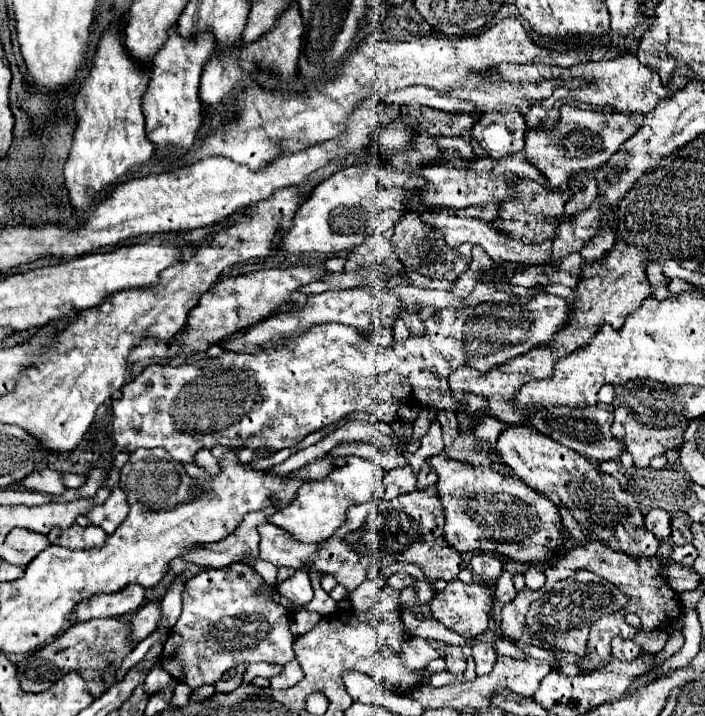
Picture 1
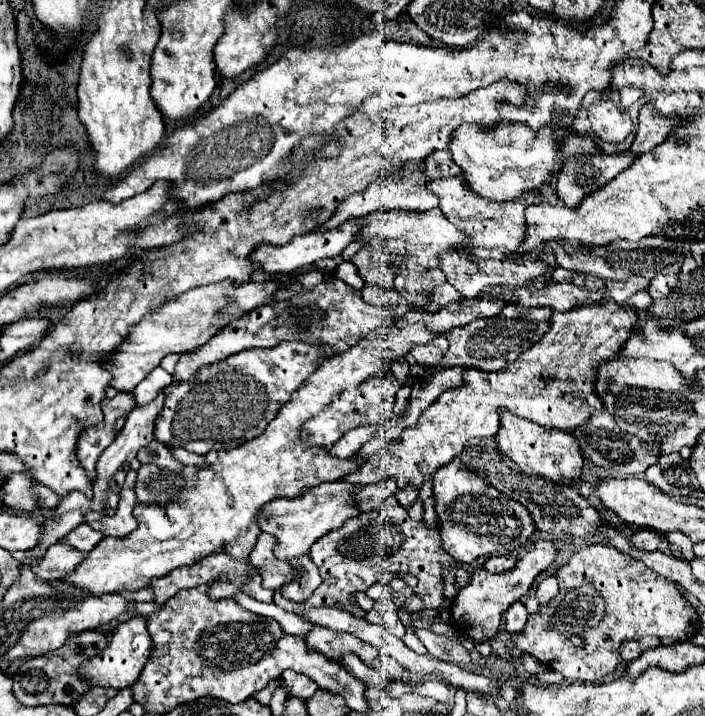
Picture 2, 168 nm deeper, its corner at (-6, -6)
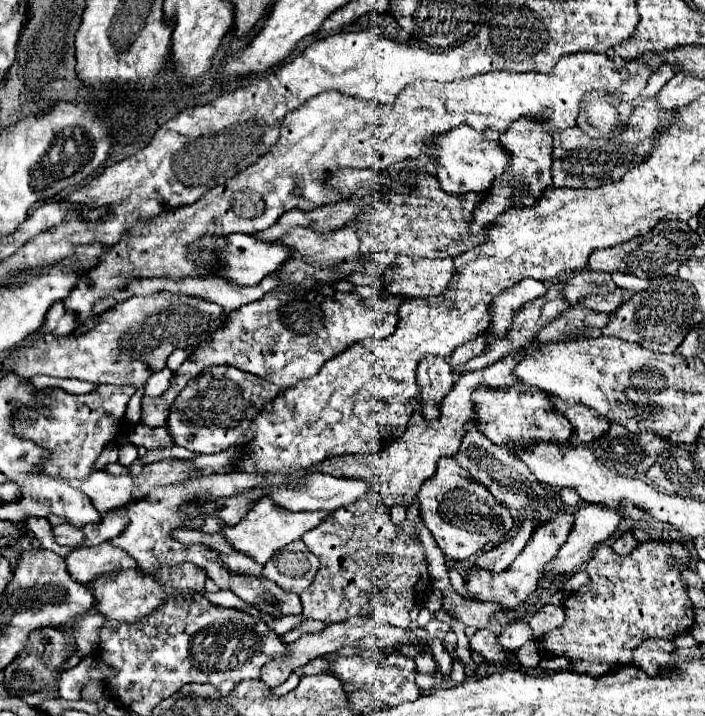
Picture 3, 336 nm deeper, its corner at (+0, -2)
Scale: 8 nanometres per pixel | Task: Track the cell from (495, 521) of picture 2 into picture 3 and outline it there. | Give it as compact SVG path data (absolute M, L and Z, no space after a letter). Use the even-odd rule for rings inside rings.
M441 458L437 462L437 474L421 486L421 518L435 538L437 546L447 558L465 560L473 554L481 554L495 546L511 528L513 518L509 510L493 498L485 486L475 482L455 458Z

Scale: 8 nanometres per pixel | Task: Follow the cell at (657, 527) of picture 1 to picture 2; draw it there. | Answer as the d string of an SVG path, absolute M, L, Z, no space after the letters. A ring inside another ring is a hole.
M643 528L631 536L631 542L641 550L657 550L661 544L661 536L655 534L655 530L651 528Z

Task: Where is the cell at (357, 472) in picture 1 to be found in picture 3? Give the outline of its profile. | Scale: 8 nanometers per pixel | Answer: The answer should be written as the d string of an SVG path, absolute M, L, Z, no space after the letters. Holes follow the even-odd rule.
M263 496L261 500L257 500L253 504L253 508L245 514L245 518L239 524L229 526L229 524L221 522L221 536L233 546L233 550L237 550L237 552L241 552L245 556L251 556L257 564L265 564L275 550L283 548L285 544L289 544L293 540L299 540L303 532L319 526L319 522L323 518L327 518L327 516L329 516L329 512L325 512L325 510L293 514L289 510L283 510L283 508L275 506L271 502L271 498Z

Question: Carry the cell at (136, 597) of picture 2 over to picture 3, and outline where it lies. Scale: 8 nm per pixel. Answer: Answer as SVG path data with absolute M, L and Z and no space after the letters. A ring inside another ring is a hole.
M109 542L91 546L91 548L79 548L79 550L71 552L65 558L65 562L67 562L67 570L69 570L71 578L81 584L87 584L93 578L107 574L107 572L135 568L133 558L123 554L121 548L115 548Z

